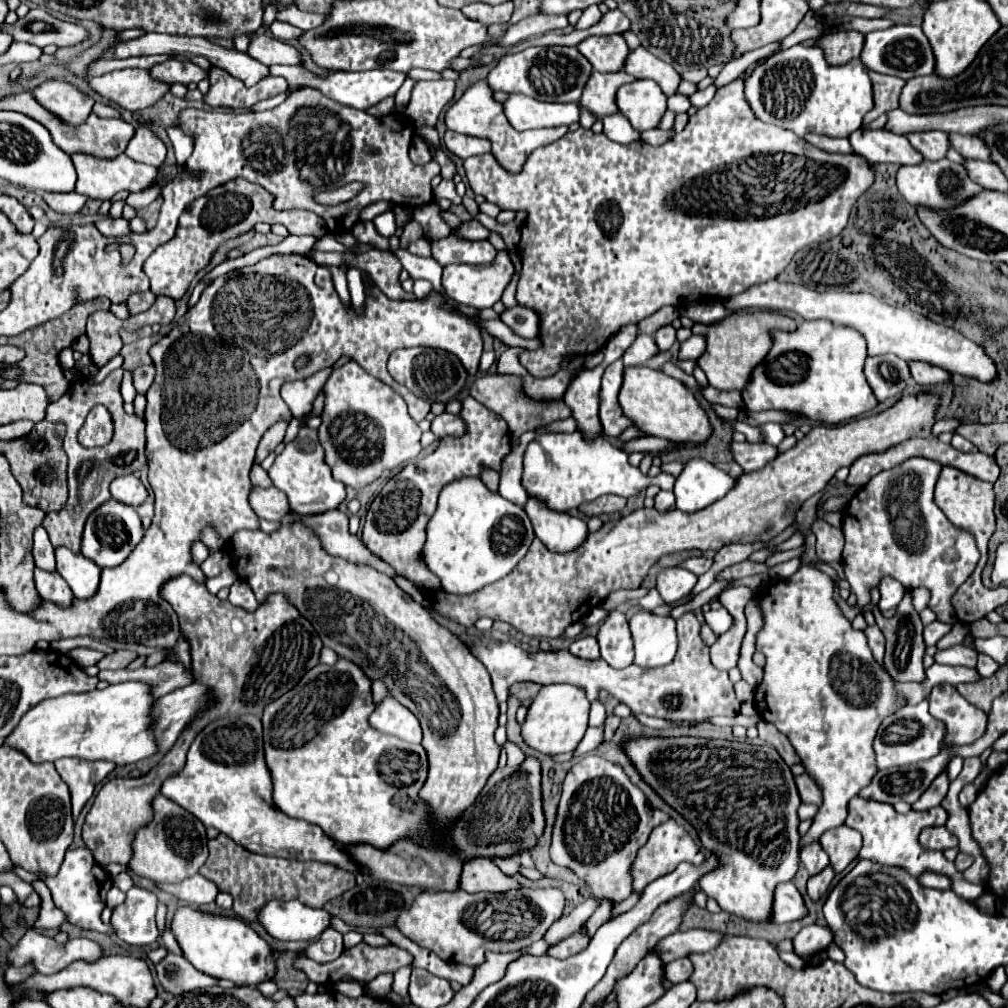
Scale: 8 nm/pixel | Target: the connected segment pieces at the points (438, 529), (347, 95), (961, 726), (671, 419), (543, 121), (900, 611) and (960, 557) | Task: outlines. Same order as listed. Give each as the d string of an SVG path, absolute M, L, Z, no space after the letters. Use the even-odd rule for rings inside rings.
M463 478L441 490L439 506L427 524L423 556L445 592L471 594L507 576L527 554L533 538L529 516L519 504L491 492L479 478Z
M271 66L271 74L279 74L289 82L289 90L297 88L297 86L311 86L315 90L319 90L321 94L325 94L327 98L343 104L343 106L351 106L357 110L367 110L371 106L375 106L377 102L381 102L387 96L395 96L395 92L401 88L403 80L407 78L401 72L391 72L391 70L371 70L371 72L333 72L329 76L319 76L313 74L309 70L305 70L303 66Z
M937 686L929 694L929 712L945 722L945 744L973 744L987 730L987 714L971 706L955 686Z
M647 366L625 368L623 386L619 392L619 404L635 426L651 436L667 438L673 442L705 442L711 438L713 428L709 424L707 412L701 408L693 392L677 378L667 376L659 370Z
M511 94L507 102L503 102L503 108L507 120L515 130L569 126L573 122L579 122L579 114L581 114L577 104L539 102L523 94Z
M905 590L903 600L899 602L893 618L883 617L879 608L872 610L877 626L883 630L887 638L887 650L885 650L885 668L897 682L911 682L911 680L923 680L923 654L925 654L925 642L923 642L923 624L919 618L919 612L911 604L911 590Z
M911 458L899 464L897 468L873 476L845 506L843 564L845 578L851 590L857 594L859 606L865 606L869 602L871 586L877 586L883 576L893 576L905 588L925 586L931 592L929 608L937 612L937 618L949 624L956 622L951 596L975 570L979 550L971 534L963 538L965 530L955 528L941 512L941 508L935 504L933 488L939 472L941 472L939 462ZM933 532L937 532L937 540ZM939 536L947 540L943 542L939 540Z

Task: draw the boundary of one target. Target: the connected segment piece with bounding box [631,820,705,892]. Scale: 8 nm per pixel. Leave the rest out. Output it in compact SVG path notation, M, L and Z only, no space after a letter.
M667 820L659 826L653 828L647 844L639 850L633 866L631 866L631 876L633 876L633 890L635 892L643 892L643 888L653 882L655 878L669 874L677 868L679 862L691 862L691 864L701 864L705 860L703 850L695 844L695 840L689 836L689 832L679 826L675 820Z

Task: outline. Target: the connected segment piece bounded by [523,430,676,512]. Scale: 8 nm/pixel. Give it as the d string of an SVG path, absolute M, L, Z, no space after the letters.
M575 430L571 434L567 434L567 432L545 432L545 434L539 434L533 442L529 442L529 446L525 450L523 468L525 468L523 470L523 486L525 486L527 494L531 498L543 500L549 508L559 510L559 512L567 512L571 508L577 508L583 502L595 500L595 498L599 498L603 494L617 494L617 496L631 498L631 496L639 494L641 490L645 490L650 485L657 485L661 490L672 490L676 481L674 476L665 472L655 477L641 474L639 468L633 468L627 462L627 452L623 452L617 446L613 446L603 436L595 436L595 438L589 440L581 430Z

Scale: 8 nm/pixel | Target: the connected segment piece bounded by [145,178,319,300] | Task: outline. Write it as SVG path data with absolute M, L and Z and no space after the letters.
M235 178L229 180L227 184L207 192L205 196L197 198L193 204L187 206L187 212L181 214L177 232L171 242L161 244L145 262L145 274L151 280L151 292L153 294L163 294L173 300L181 298L193 280L193 276L203 270L215 248L225 242L227 238L239 236L253 228L257 222L267 222L267 224L283 224L291 234L311 234L317 236L317 216L307 210L285 210L277 212L271 206L273 198L269 192L259 188L259 184L251 184L249 180Z

